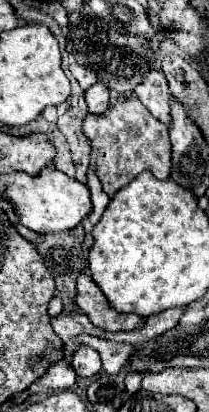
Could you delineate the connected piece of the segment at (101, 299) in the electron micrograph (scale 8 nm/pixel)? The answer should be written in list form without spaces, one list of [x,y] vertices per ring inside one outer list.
[[[80,274],[76,282],[76,304],[90,318],[90,322],[102,330],[118,332],[118,330],[134,330],[144,324],[144,318],[136,314],[120,314],[116,312],[102,290],[94,284],[88,274]]]

